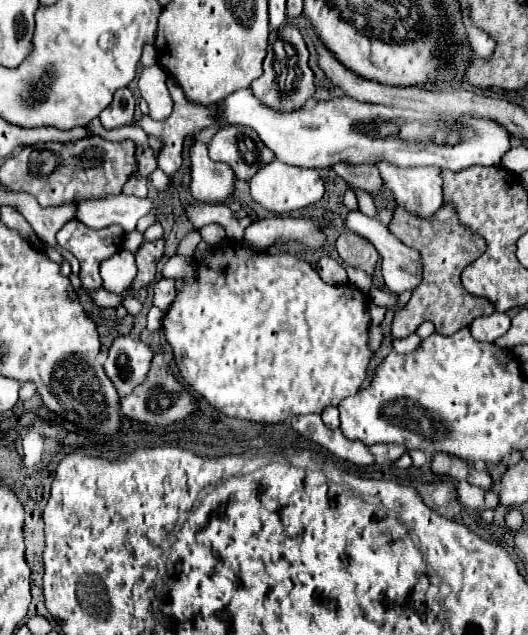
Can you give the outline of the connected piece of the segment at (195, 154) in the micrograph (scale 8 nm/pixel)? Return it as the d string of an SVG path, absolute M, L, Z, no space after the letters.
M194 140L190 146L190 192L198 202L226 202L234 190L234 174L230 166L210 160L208 146Z

